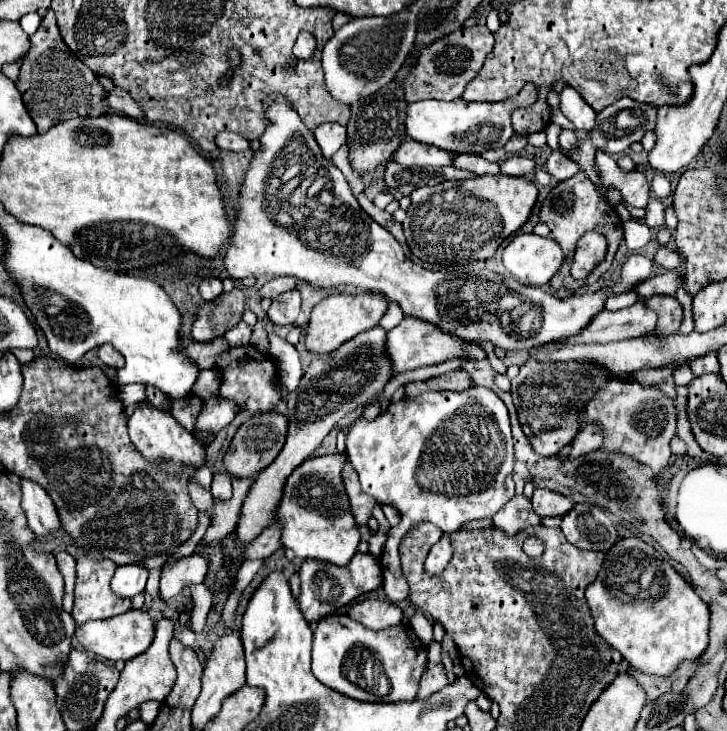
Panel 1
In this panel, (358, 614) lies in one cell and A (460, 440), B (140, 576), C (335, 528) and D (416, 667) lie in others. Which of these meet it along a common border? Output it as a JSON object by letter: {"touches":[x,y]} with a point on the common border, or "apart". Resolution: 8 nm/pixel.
{"A":{"touches":[389,600]},"B":"apart","C":"apart","D":{"touches":[370,627]}}

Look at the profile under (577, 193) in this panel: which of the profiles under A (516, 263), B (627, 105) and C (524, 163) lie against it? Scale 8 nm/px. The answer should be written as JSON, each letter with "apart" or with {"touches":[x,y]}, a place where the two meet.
{"A":{"touches":[563,258]},"B":{"touches":[595,187]},"C":"apart"}

